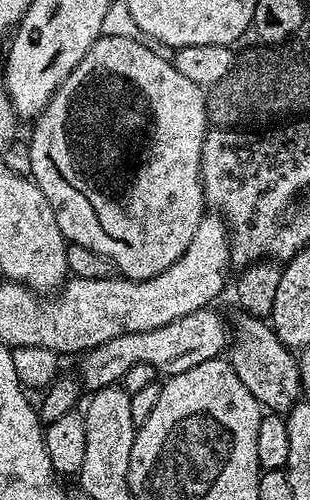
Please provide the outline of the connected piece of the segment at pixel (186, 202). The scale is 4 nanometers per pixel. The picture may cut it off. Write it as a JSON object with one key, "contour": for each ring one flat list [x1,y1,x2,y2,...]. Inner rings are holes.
{"contour":[[100,36,97,42,83,55,83,59,63,79,63,83,55,91,55,95,47,103,47,107,32,122,33,134,27,137,31,151,31,176,37,182,47,203,51,203,51,211,55,211,55,223,59,223,59,231,66,242,83,247,91,247,91,251,99,251,99,255,112,261,116,272,130,281,146,281,171,267,183,251,195,239,195,231,206,216,207,202,201,186,201,156,205,135,209,132,209,116,205,110,206,90,200,85,191,83,181,74,168,57,155,55,155,51,147,51,143,43,135,39,119,39,118,37]]}

